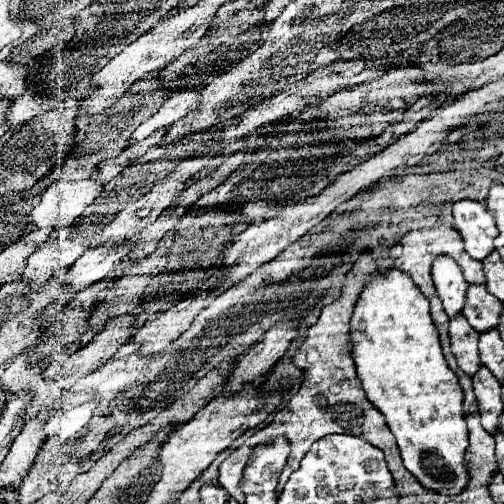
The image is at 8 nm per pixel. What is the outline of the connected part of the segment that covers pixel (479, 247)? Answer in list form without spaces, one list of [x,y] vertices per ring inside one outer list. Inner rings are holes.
[[[458,200],[452,204],[452,216],[466,252],[474,260],[484,260],[494,250],[492,240],[498,234],[492,214],[482,202]]]

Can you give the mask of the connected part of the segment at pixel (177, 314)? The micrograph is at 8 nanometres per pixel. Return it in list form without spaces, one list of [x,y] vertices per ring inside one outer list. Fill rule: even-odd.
[[[194,291],[193,299],[181,300],[140,329],[136,329],[130,342],[140,344],[141,350],[147,354],[164,350],[190,327],[197,315],[207,306],[205,300],[197,300]]]

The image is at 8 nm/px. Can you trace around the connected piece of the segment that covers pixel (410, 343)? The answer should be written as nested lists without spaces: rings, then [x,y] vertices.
[[[390,268],[384,274],[374,272],[368,276],[350,320],[350,356],[356,364],[366,398],[386,416],[408,472],[412,472],[424,488],[442,494],[458,494],[468,482],[468,470],[464,466],[464,452],[468,446],[468,428],[462,414],[464,394],[456,374],[448,368],[442,356],[428,300],[416,288],[410,274]]]

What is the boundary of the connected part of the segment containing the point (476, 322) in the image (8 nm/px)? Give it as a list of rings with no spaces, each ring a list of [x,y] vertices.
[[[468,284],[468,294],[466,294],[466,304],[462,314],[472,324],[474,330],[486,332],[490,328],[496,328],[500,312],[502,312],[502,302],[494,298],[486,290],[486,286]]]

